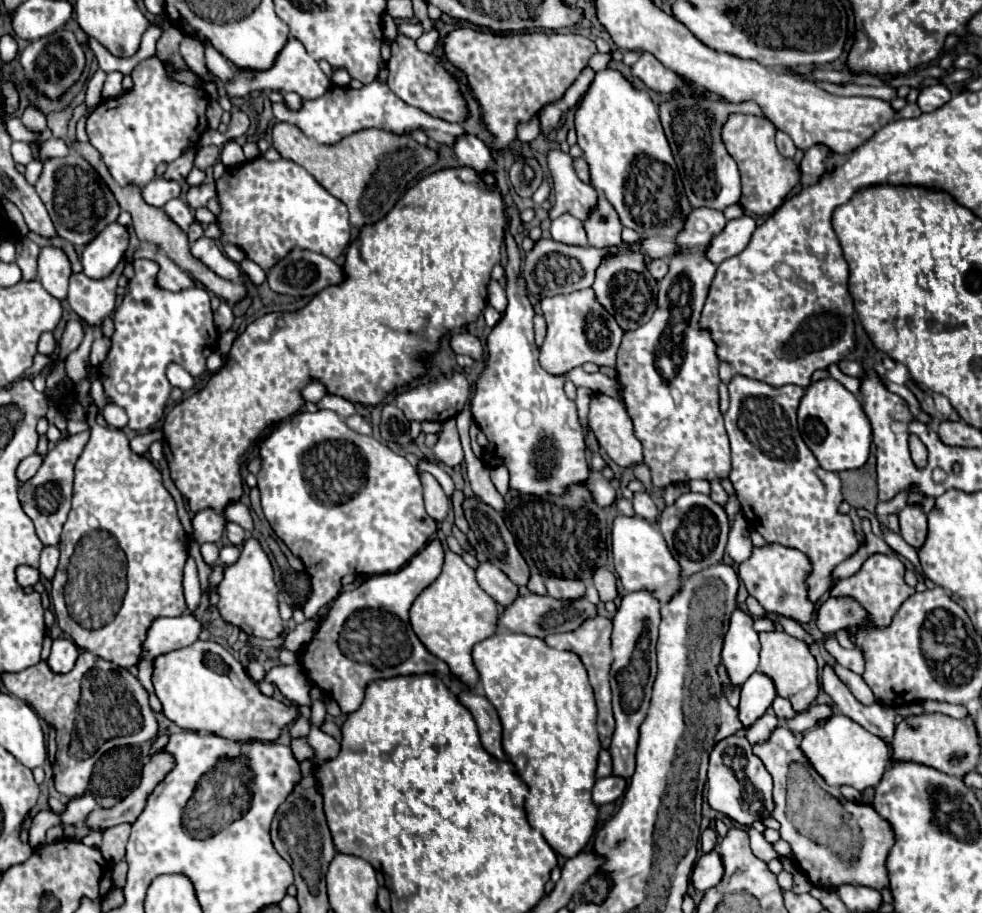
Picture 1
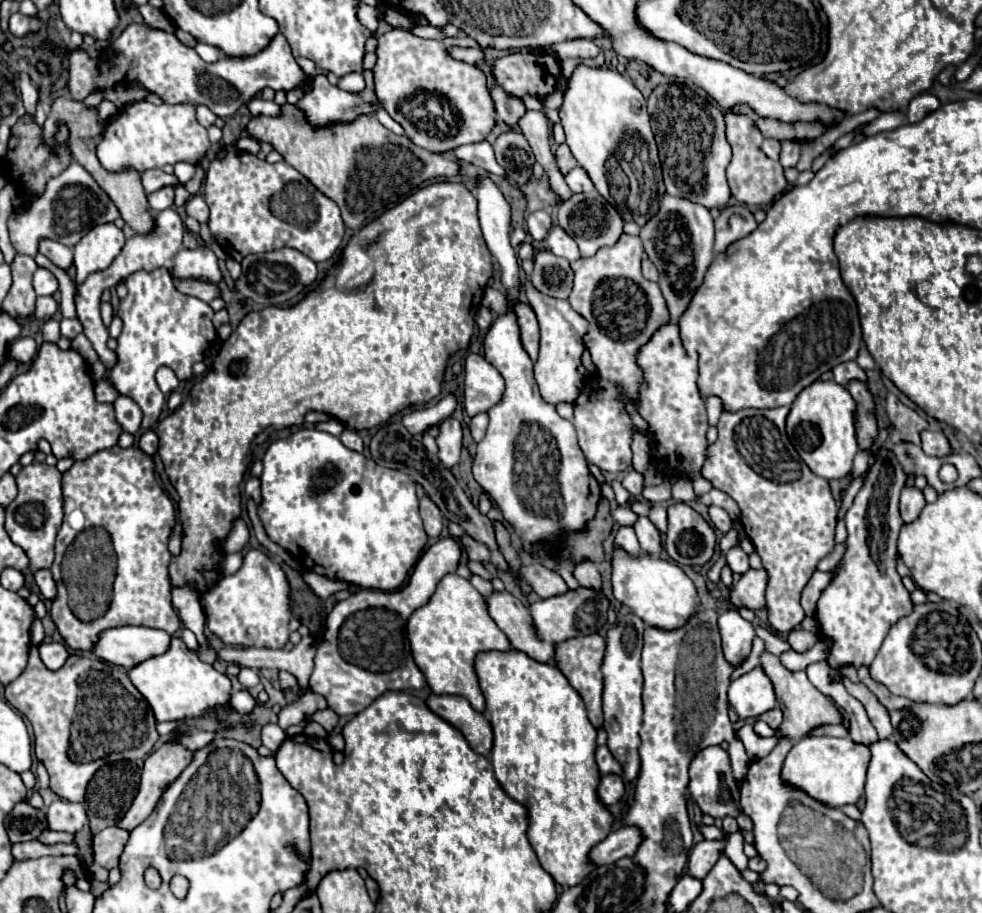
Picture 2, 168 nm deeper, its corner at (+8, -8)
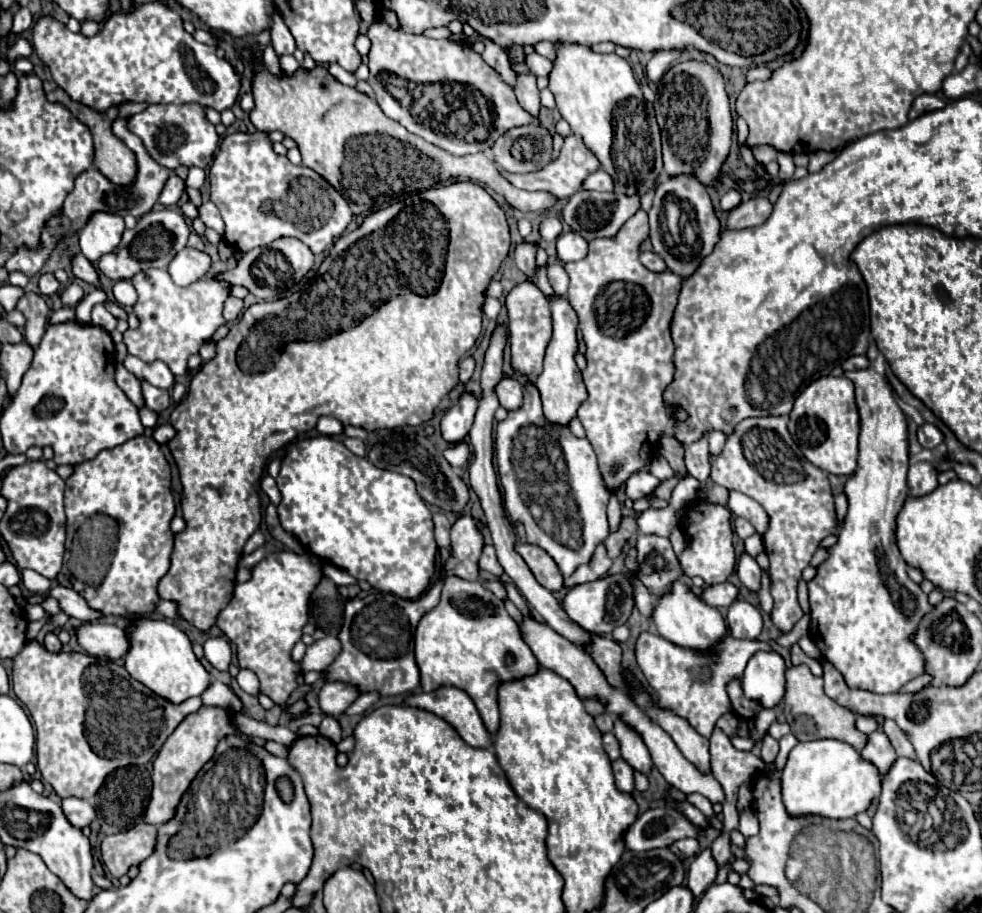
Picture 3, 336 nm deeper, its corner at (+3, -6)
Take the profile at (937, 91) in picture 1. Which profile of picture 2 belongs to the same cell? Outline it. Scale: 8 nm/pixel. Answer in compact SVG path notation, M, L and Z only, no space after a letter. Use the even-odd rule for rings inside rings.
M918 94L918 96L912 98L912 102L908 104L906 118L908 118L908 122L918 122L918 120L922 120L926 114L934 112L938 106L940 106L940 102L938 102L936 96L932 96L932 94Z

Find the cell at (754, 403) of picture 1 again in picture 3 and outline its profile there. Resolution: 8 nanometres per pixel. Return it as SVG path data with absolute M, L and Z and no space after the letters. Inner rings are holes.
M785 416L745 418L727 436L723 450L719 454L709 454L709 464L711 484L719 484L723 488L751 496L769 516L763 544L771 560L771 596L775 600L771 620L777 630L787 634L803 616L797 600L797 584L801 580L801 572L809 566L821 540L829 534L835 534L837 530L835 500L827 472L813 466L803 456L787 430Z

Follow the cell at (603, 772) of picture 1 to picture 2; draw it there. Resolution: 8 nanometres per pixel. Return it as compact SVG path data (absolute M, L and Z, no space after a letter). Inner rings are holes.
M598 746L596 748L596 764L600 768L600 774L622 774L622 766L614 760L614 756L610 754L610 750L606 746Z

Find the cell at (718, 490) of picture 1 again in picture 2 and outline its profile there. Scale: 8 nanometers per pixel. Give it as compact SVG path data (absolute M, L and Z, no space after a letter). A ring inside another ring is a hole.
M710 506L710 518L712 518L712 524L722 532L728 532L734 524L734 520L728 516L728 512L724 512L718 506Z

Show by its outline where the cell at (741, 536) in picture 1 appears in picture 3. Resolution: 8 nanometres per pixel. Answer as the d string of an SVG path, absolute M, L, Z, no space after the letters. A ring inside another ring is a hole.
M743 552L737 560L737 576L741 580L743 586L747 586L749 590L759 590L759 582L761 582L761 568L755 562L753 556L749 556L747 552Z

